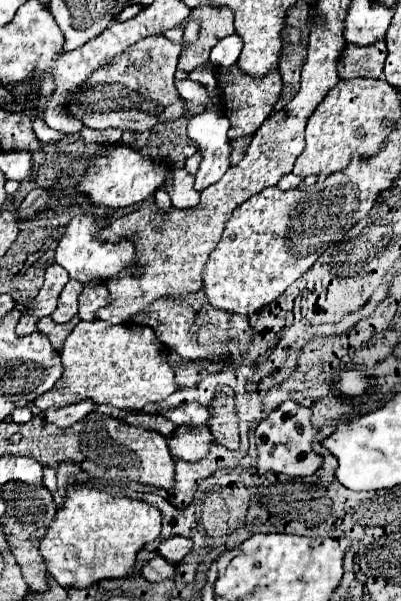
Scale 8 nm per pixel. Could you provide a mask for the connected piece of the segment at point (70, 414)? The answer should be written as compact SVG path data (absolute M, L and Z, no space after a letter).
M86 399L86 401L80 401L76 405L66 405L66 407L58 407L58 409L46 409L42 413L42 419L50 421L50 423L62 427L62 429L66 429L72 423L80 421L82 417L86 417L92 409L94 409L94 403Z

